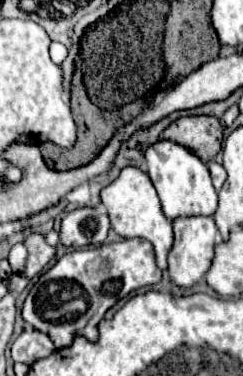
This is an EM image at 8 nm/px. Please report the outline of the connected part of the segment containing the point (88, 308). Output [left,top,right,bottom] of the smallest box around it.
[23,237,161,349]

